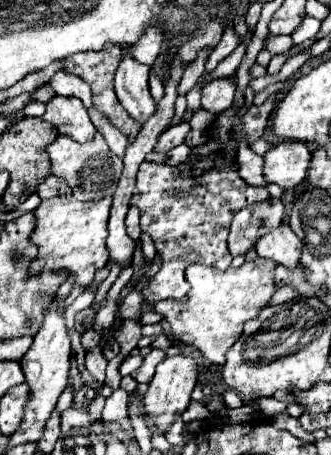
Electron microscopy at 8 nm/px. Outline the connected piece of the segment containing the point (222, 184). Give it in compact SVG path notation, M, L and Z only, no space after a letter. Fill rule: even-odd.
M270 96L262 106L252 104L244 116L238 116L240 106L228 108L218 114L214 124L206 132L206 144L210 148L208 156L200 156L200 152L192 148L188 160L178 166L142 162L130 206L136 206L142 212L142 232L146 232L154 240L156 252L162 258L160 270L142 288L142 298L148 304L156 304L166 298L186 300L190 284L184 278L184 270L188 268L188 264L200 262L220 270L232 264L232 256L226 244L232 216L250 204L270 200L270 194L266 188L250 186L242 180L242 176L238 174L238 160L236 156L228 158L226 148L230 142L238 144L240 136L244 136L248 144L260 140L268 126L268 118L276 106L276 100L276 96ZM236 124L242 124L240 132L234 130Z

